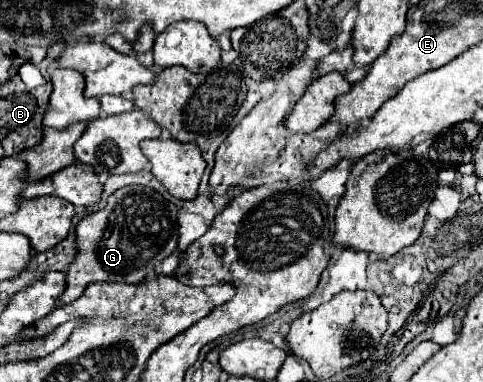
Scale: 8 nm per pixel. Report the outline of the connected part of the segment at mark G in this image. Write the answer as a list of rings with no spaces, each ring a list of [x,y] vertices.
[[[148,186],[120,188],[108,196],[106,208],[82,218],[76,226],[78,256],[68,268],[62,302],[72,302],[92,282],[138,284],[178,246],[178,208]]]

